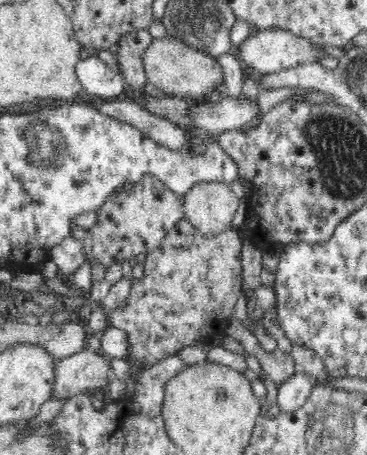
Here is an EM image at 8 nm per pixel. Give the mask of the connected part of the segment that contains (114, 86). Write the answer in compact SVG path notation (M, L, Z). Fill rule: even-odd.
M97 56L80 59L75 69L82 88L92 99L118 101L126 96L126 84L121 73L109 68Z

